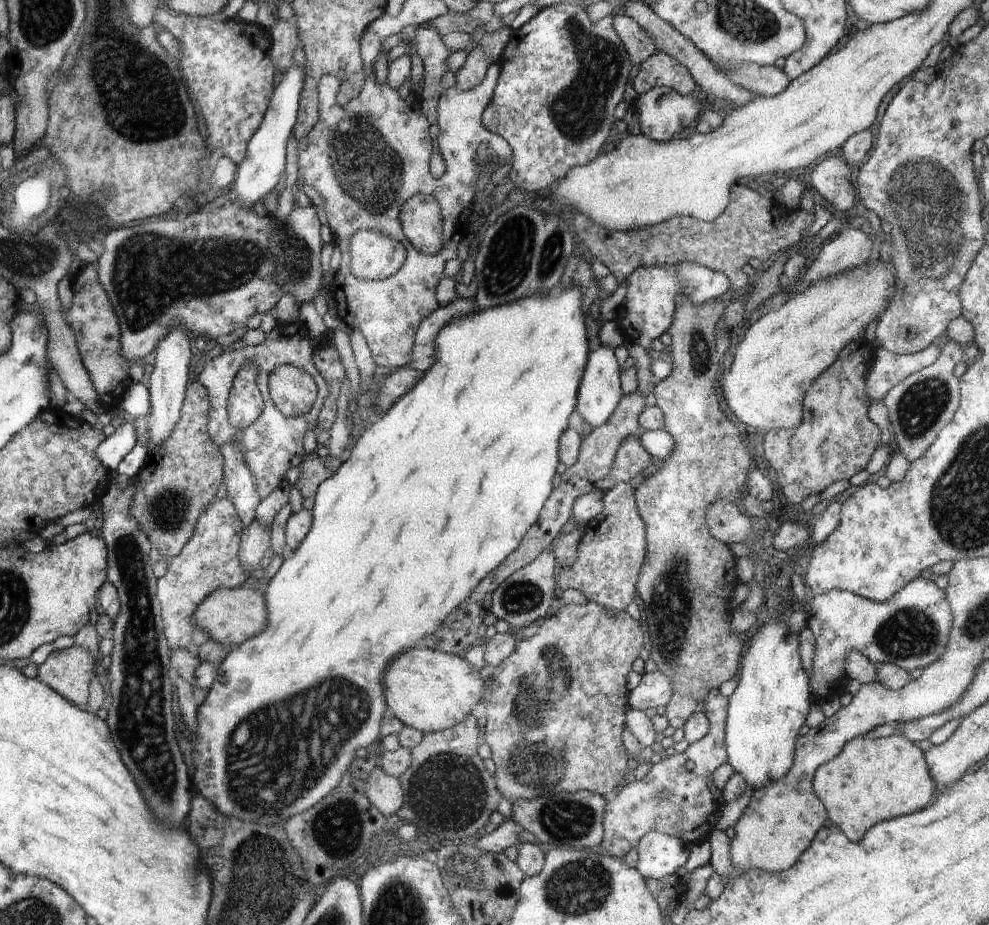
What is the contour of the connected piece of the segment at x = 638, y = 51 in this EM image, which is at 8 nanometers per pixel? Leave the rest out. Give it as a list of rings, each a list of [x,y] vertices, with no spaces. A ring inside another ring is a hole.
[[[616,11],[613,24],[629,55],[632,67],[642,65],[642,62],[648,57],[658,53],[648,34],[645,34],[645,31],[632,18]]]

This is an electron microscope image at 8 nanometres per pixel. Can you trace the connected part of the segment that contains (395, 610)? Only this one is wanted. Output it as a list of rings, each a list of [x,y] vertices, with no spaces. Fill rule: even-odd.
[[[575,283],[562,290],[557,288],[546,296],[532,294],[504,306],[494,306],[480,312],[472,310],[468,316],[454,318],[454,322],[446,324],[438,332],[434,340],[434,364],[426,371],[424,378],[399,398],[380,420],[363,428],[363,434],[352,448],[350,458],[341,464],[334,476],[322,481],[311,510],[313,522],[310,532],[307,532],[298,548],[284,559],[278,572],[270,577],[264,594],[268,610],[266,628],[258,636],[248,638],[226,654],[226,658],[218,665],[215,684],[207,690],[204,702],[198,705],[198,728],[194,734],[200,734],[200,746],[208,746],[210,752],[204,754],[198,750],[198,754],[200,760],[212,762],[194,762],[194,784],[204,798],[214,802],[216,808],[246,822],[256,822],[262,826],[283,825],[290,816],[310,810],[342,782],[346,770],[357,759],[356,749],[379,743],[380,720],[388,710],[382,684],[382,674],[388,662],[400,652],[412,650],[418,640],[434,634],[446,616],[452,614],[462,602],[466,602],[480,581],[518,548],[522,537],[538,520],[541,508],[554,490],[552,482],[560,464],[559,441],[569,428],[571,415],[577,411],[579,387],[588,356],[592,352],[587,338],[588,323],[583,310],[581,288]],[[300,750],[304,750],[304,764],[294,764]]]

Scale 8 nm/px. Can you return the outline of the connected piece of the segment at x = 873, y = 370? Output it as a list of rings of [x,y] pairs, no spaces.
[[[936,342],[924,351],[910,355],[896,355],[886,351],[884,347],[878,347],[865,377],[868,402],[880,402],[902,380],[934,364],[941,354],[940,345],[940,342]]]

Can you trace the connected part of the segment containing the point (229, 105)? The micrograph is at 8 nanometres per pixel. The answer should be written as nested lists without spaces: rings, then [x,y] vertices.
[[[164,5],[159,9],[162,10],[158,10],[158,14],[154,12],[154,25],[170,32],[179,40],[181,54],[178,57],[178,65],[182,77],[186,78],[188,90],[194,94],[192,100],[198,104],[200,114],[206,120],[206,130],[208,130],[206,144],[209,149],[220,150],[223,156],[228,156],[234,164],[239,165],[246,158],[251,136],[254,136],[260,128],[261,121],[270,106],[278,78],[270,58],[271,40],[268,34],[253,22],[248,23],[241,18],[236,21],[234,18],[221,20],[219,17],[182,15],[169,11]]]

